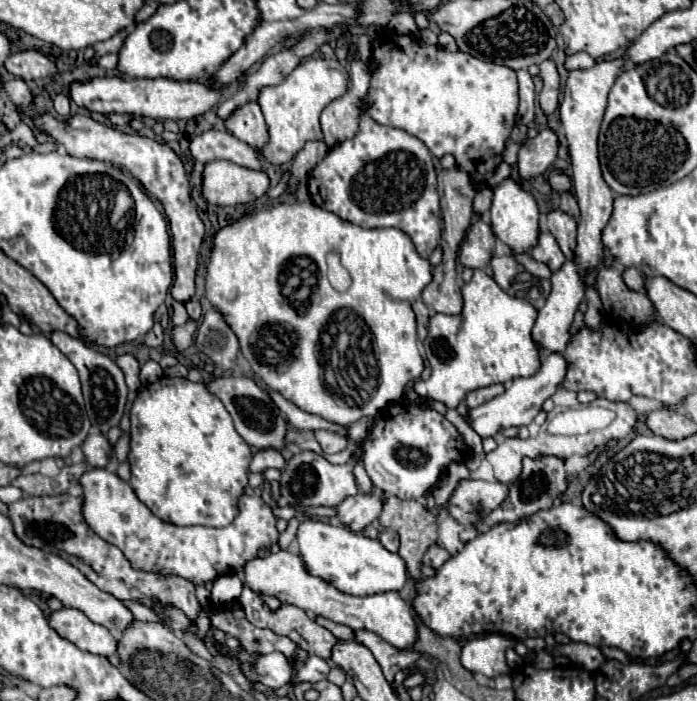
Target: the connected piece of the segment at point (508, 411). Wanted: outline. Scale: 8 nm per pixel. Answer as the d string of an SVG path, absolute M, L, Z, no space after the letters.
M550 354L544 364L540 366L540 370L534 374L534 376L528 376L528 378L516 378L512 382L512 386L498 398L492 398L490 402L478 406L478 408L472 408L468 410L470 414L470 426L482 436L482 438L490 438L490 436L496 436L498 430L502 428L508 428L508 426L528 426L534 416L542 410L542 404L544 400L548 400L556 390L558 386L562 384L566 376L566 360L562 354Z

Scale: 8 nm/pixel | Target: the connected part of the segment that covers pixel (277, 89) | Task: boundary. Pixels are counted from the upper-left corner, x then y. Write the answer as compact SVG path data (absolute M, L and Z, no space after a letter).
M308 58L300 62L278 86L266 86L260 90L258 104L266 118L266 126L270 132L270 142L262 148L262 154L272 164L286 164L302 150L302 146L310 140L322 140L320 114L332 102L338 100L350 84L350 72L346 64L332 66L326 58Z

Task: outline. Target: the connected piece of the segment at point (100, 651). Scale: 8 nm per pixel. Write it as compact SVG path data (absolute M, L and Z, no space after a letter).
M62 608L58 612L52 612L50 616L50 626L76 644L80 650L86 650L90 654L98 656L112 656L116 654L116 638L100 624L92 622L86 614L74 608Z

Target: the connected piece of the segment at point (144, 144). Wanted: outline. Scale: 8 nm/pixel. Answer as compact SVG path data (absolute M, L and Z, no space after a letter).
M78 114L68 118L66 122L58 122L52 116L40 116L36 118L38 128L42 128L46 134L56 138L68 154L76 158L92 158L102 162L120 164L130 170L134 178L140 180L140 184L146 188L148 194L158 198L164 206L164 212L170 220L170 232L172 232L172 248L174 248L174 274L176 280L172 284L170 294L178 302L186 302L195 294L196 266L198 266L198 250L204 238L204 224L198 218L196 206L190 200L190 180L186 174L186 168L178 154L164 142L150 140L146 136L136 134L124 134L120 130L114 130L110 126L98 124L86 114Z

